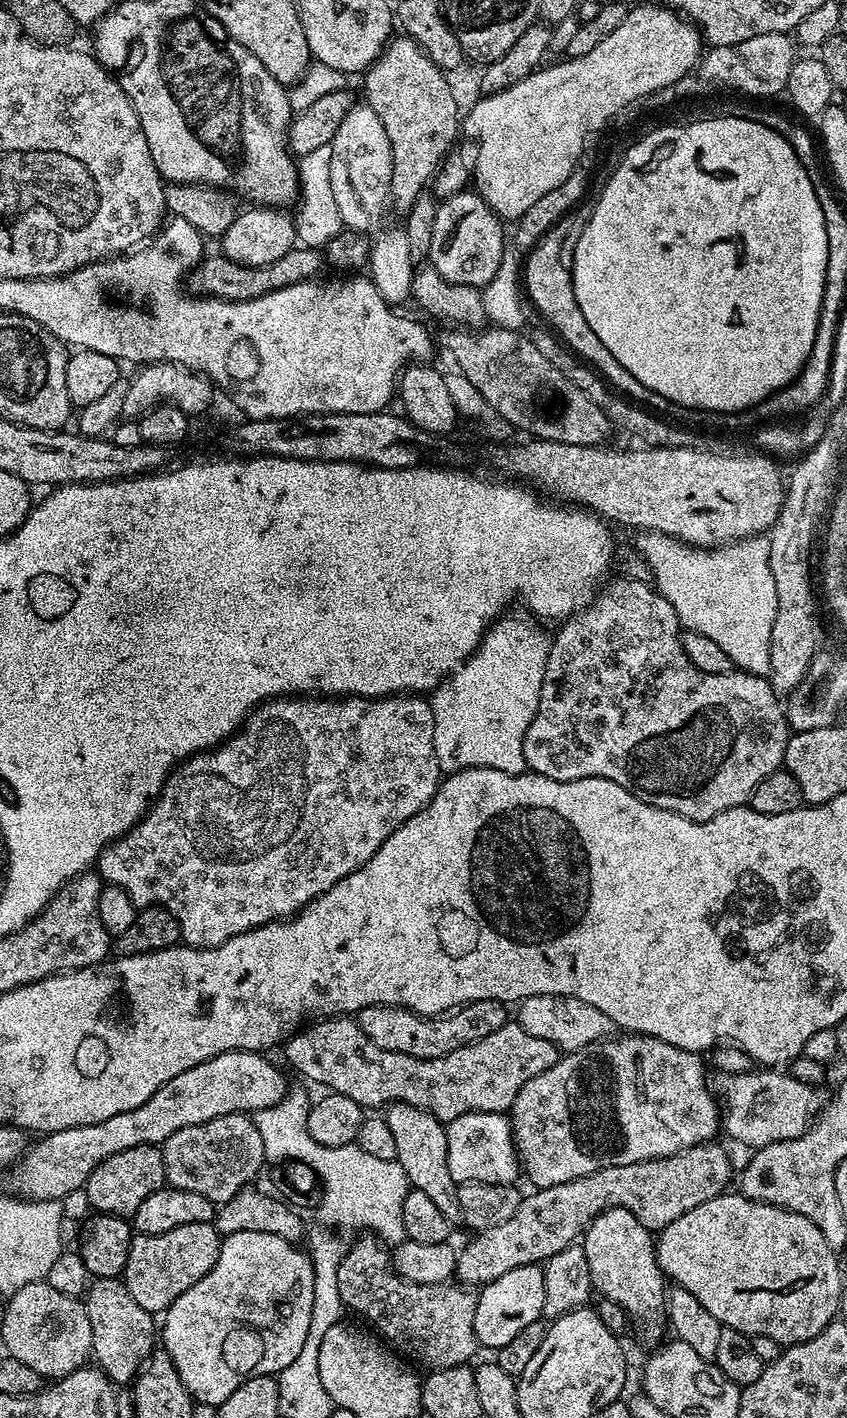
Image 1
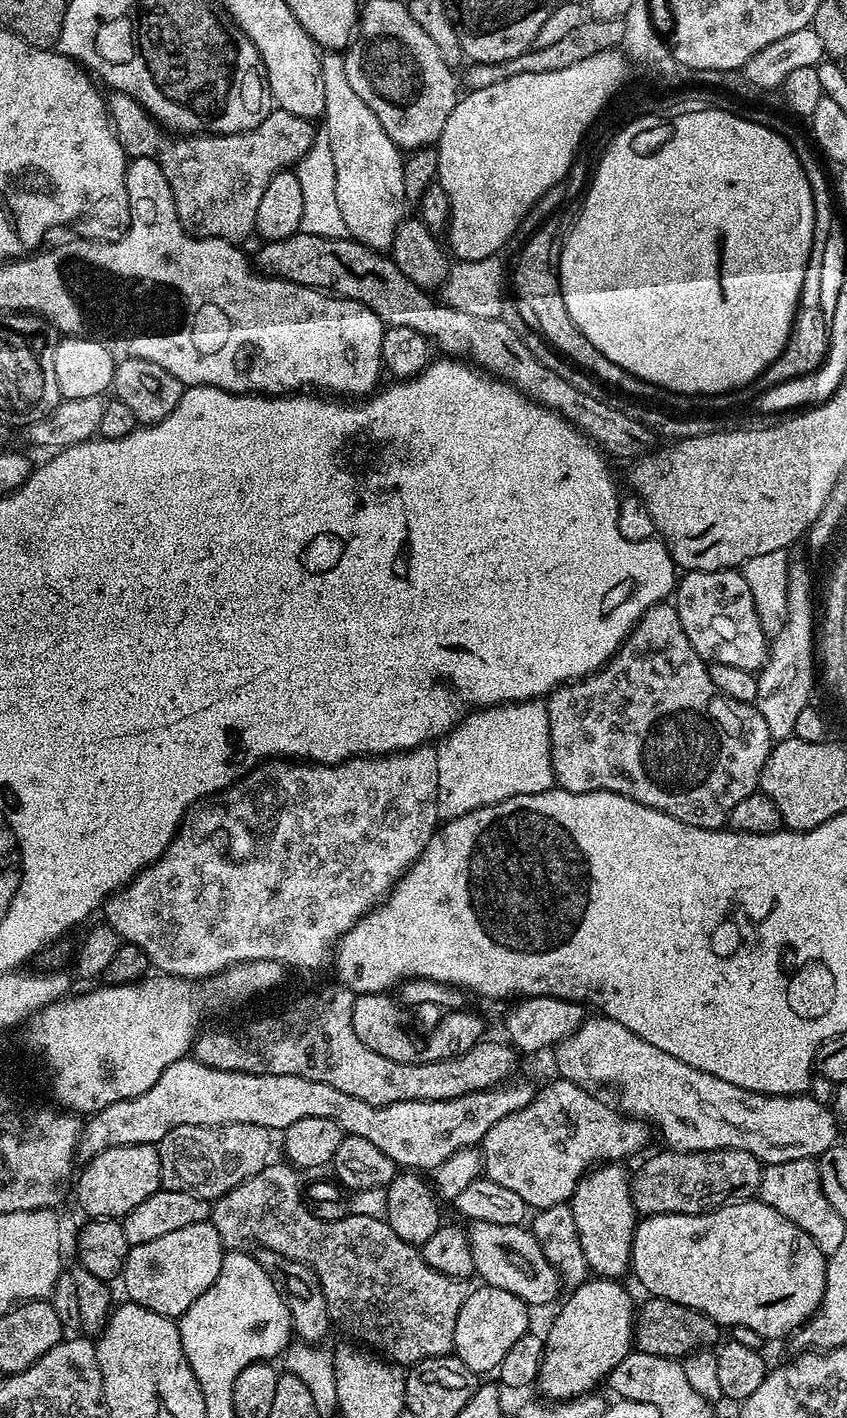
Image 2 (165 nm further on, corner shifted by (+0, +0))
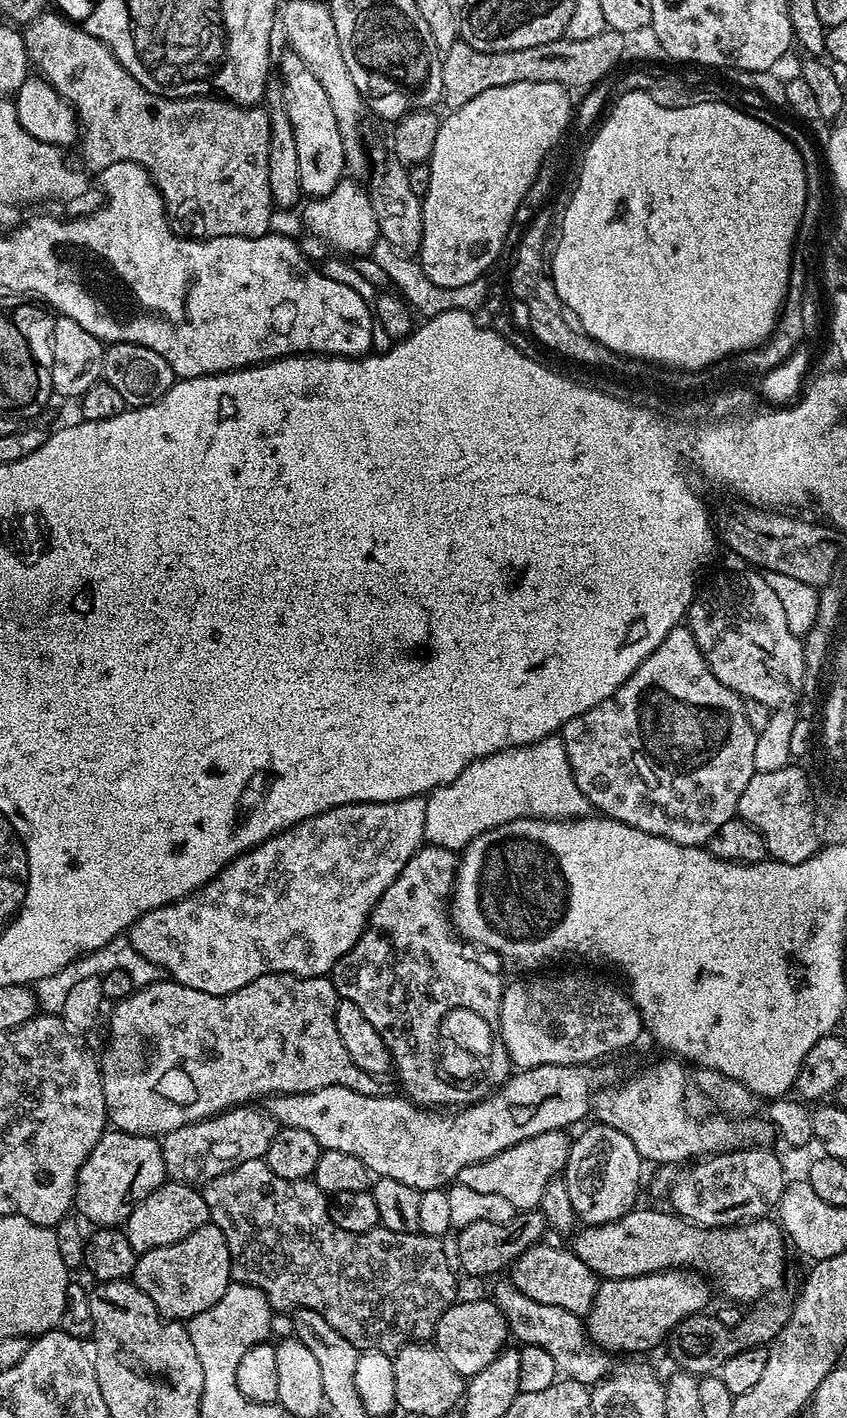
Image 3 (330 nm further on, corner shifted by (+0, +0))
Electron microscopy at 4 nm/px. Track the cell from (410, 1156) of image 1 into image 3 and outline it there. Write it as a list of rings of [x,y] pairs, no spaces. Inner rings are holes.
[[[549,1242],[535,1244],[527,1248],[516,1259],[510,1269],[510,1283],[526,1298],[534,1298],[534,1302],[543,1302],[545,1306],[562,1306],[562,1310],[570,1310],[570,1314],[584,1318],[594,1306],[596,1291],[600,1285],[596,1273],[577,1258],[575,1252],[567,1247],[555,1248]]]

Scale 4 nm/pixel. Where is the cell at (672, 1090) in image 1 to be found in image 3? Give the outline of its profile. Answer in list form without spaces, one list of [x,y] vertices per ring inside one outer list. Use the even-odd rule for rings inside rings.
[[[561,1130],[526,1138],[518,1142],[518,1146],[510,1146],[494,1154],[494,1158],[486,1158],[474,1166],[458,1170],[455,1183],[468,1186],[470,1190],[478,1190],[478,1194],[498,1194],[518,1210],[535,1209],[549,1182],[564,1171],[572,1149],[572,1140],[568,1135],[567,1131]]]

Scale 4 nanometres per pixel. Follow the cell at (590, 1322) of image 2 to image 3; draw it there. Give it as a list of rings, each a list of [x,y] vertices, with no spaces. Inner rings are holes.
[[[669,1270],[667,1272],[651,1272],[648,1276],[635,1276],[621,1280],[600,1280],[594,1298],[594,1306],[586,1317],[588,1337],[592,1343],[603,1348],[609,1354],[616,1352],[648,1352],[665,1343],[669,1332],[678,1322],[687,1316],[694,1316],[705,1311],[708,1304],[709,1281],[703,1275],[692,1270]]]

